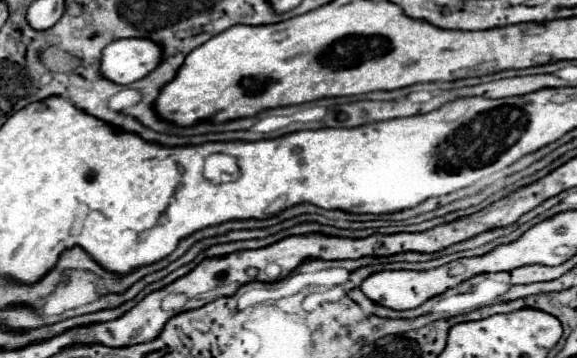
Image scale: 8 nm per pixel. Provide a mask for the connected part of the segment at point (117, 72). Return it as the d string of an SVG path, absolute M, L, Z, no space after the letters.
M117 39L99 57L99 73L117 85L131 85L161 61L161 47L149 39Z

